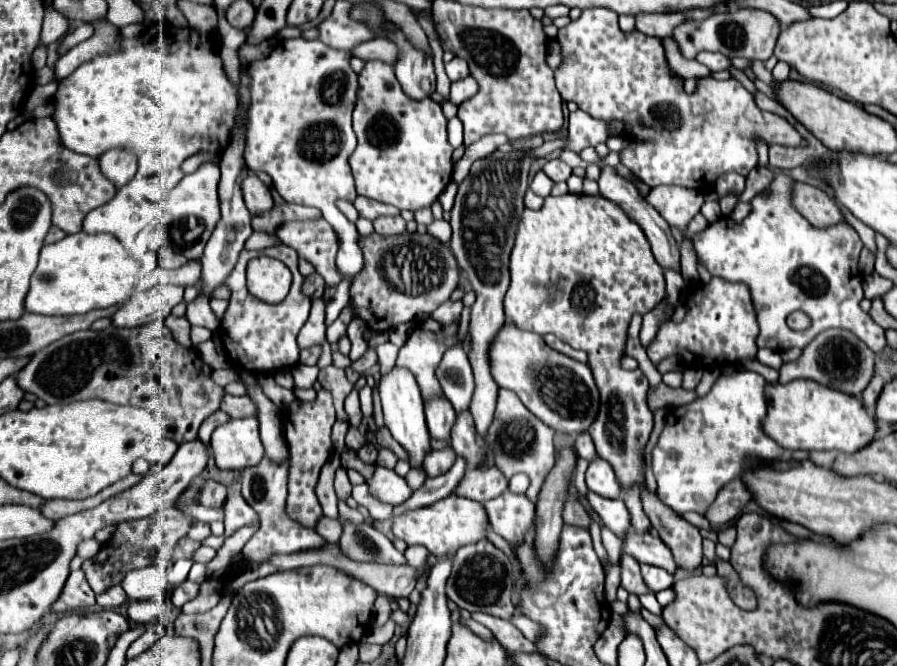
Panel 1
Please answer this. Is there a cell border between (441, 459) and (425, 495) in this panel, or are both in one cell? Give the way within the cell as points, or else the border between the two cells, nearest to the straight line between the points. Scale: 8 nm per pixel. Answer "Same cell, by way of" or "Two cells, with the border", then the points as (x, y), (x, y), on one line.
Two cells, with the border (427, 477), (446, 474), (454, 465), (455, 459), (458, 456)

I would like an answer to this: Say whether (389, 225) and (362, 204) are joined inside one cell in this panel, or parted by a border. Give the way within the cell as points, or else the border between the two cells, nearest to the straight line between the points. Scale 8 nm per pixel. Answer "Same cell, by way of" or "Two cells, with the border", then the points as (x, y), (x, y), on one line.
Two cells, with the border (372, 222), (374, 222), (376, 218), (380, 218), (380, 216), (383, 215), (401, 215)

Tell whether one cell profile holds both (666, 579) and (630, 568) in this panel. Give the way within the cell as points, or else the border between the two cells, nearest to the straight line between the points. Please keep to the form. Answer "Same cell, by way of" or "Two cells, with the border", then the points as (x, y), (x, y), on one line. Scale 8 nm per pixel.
Two cells, with the border (641, 563), (640, 568), (642, 578), (644, 579), (646, 586), (648, 586), (648, 588), (652, 592)

